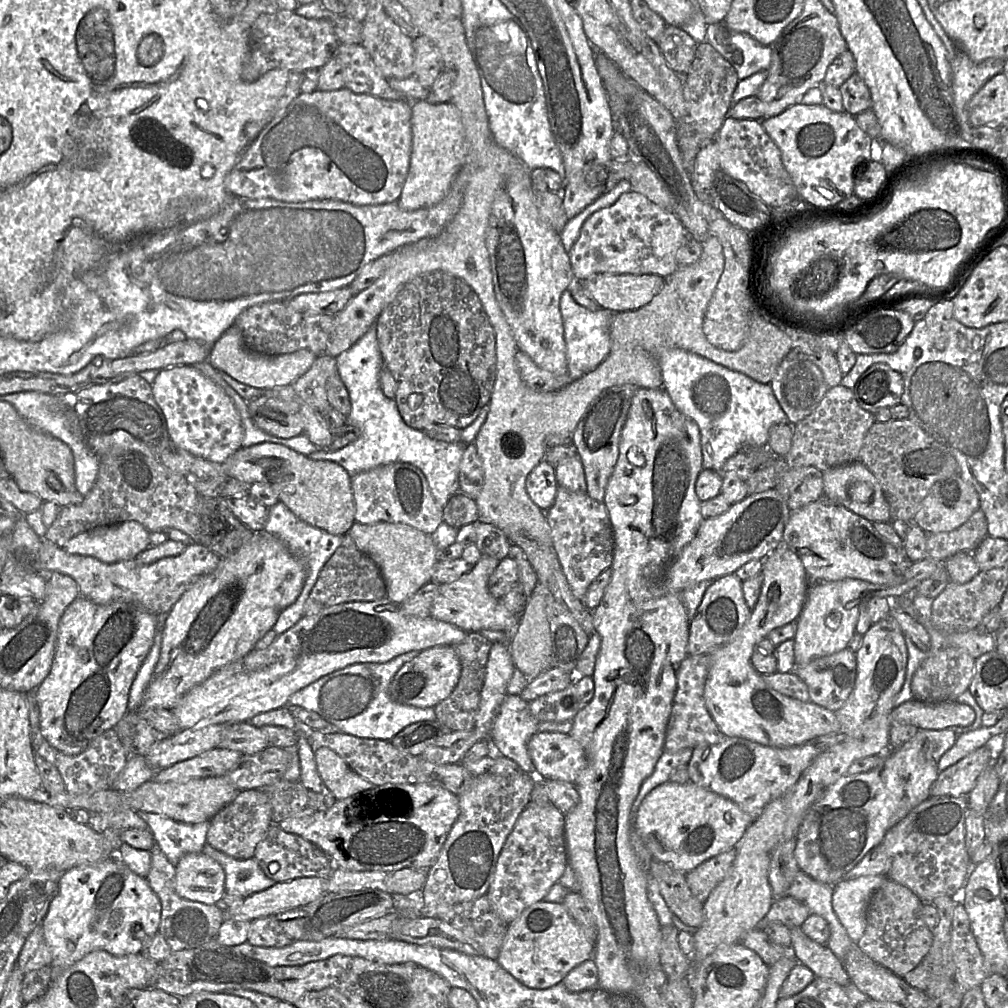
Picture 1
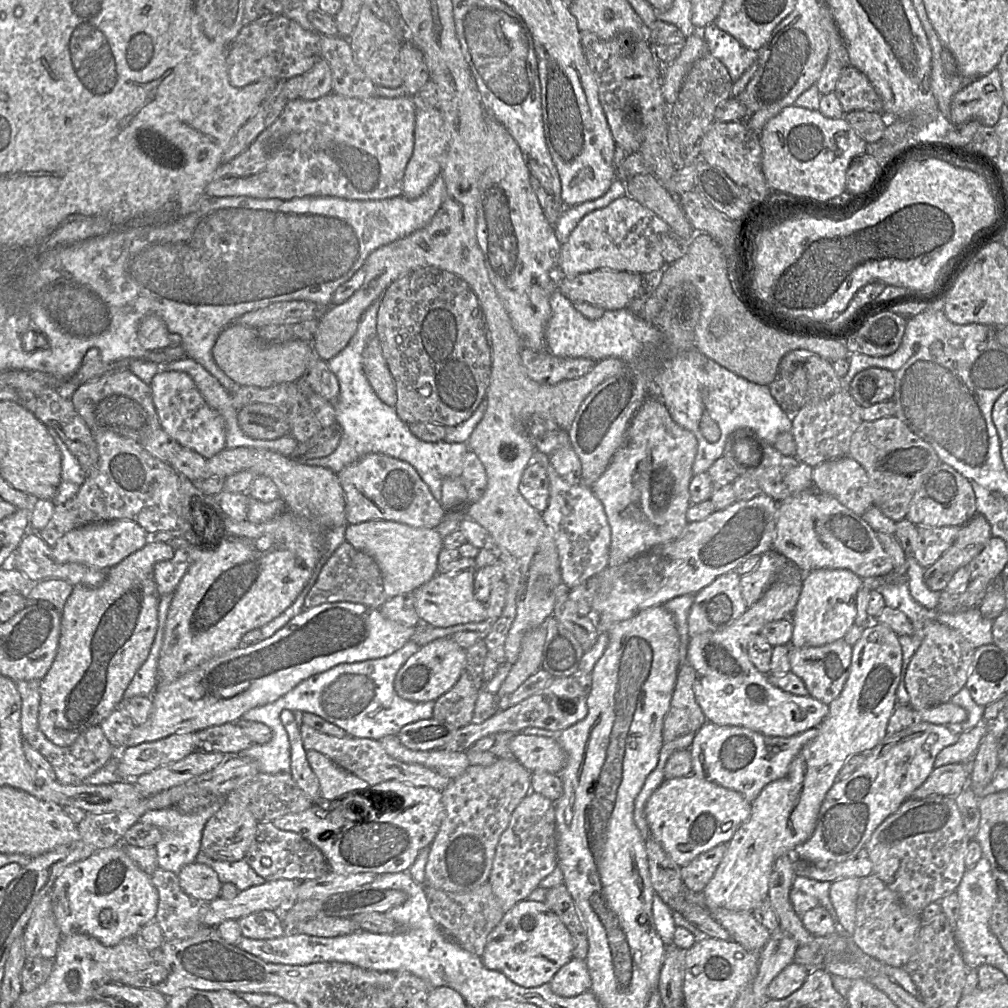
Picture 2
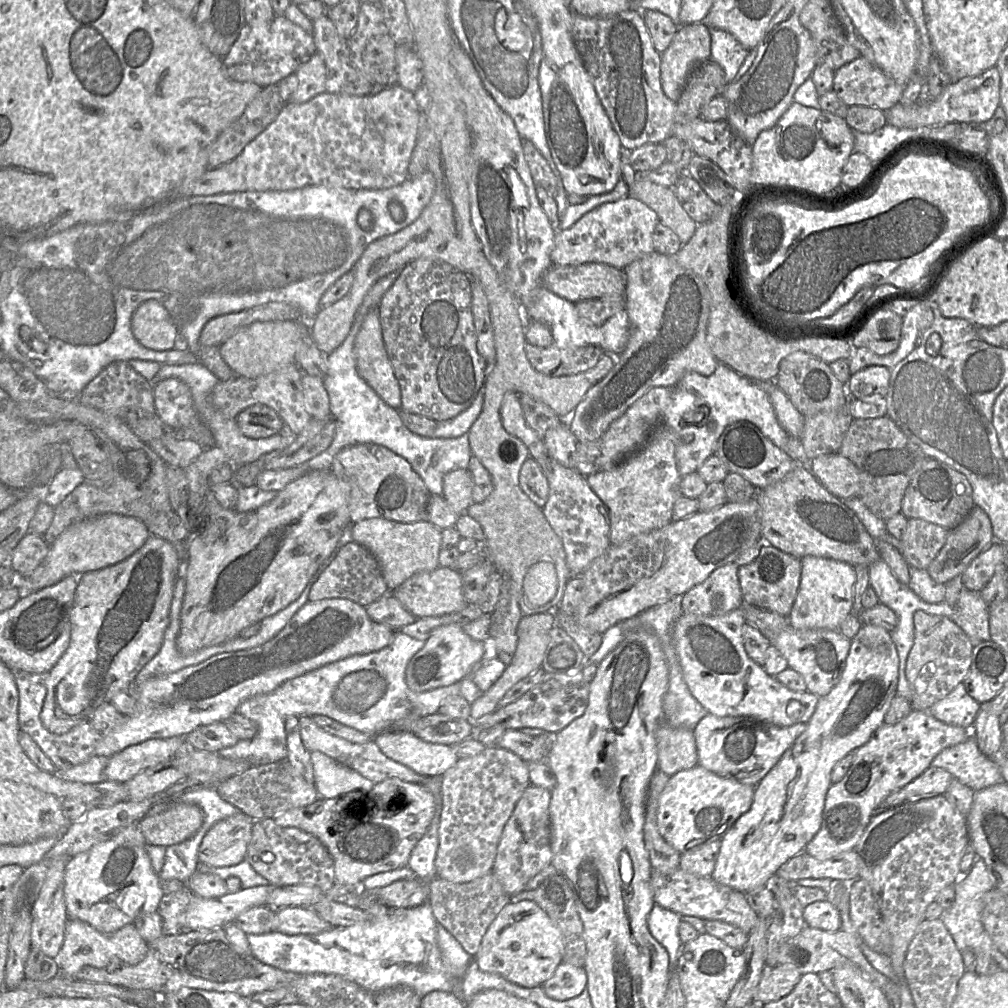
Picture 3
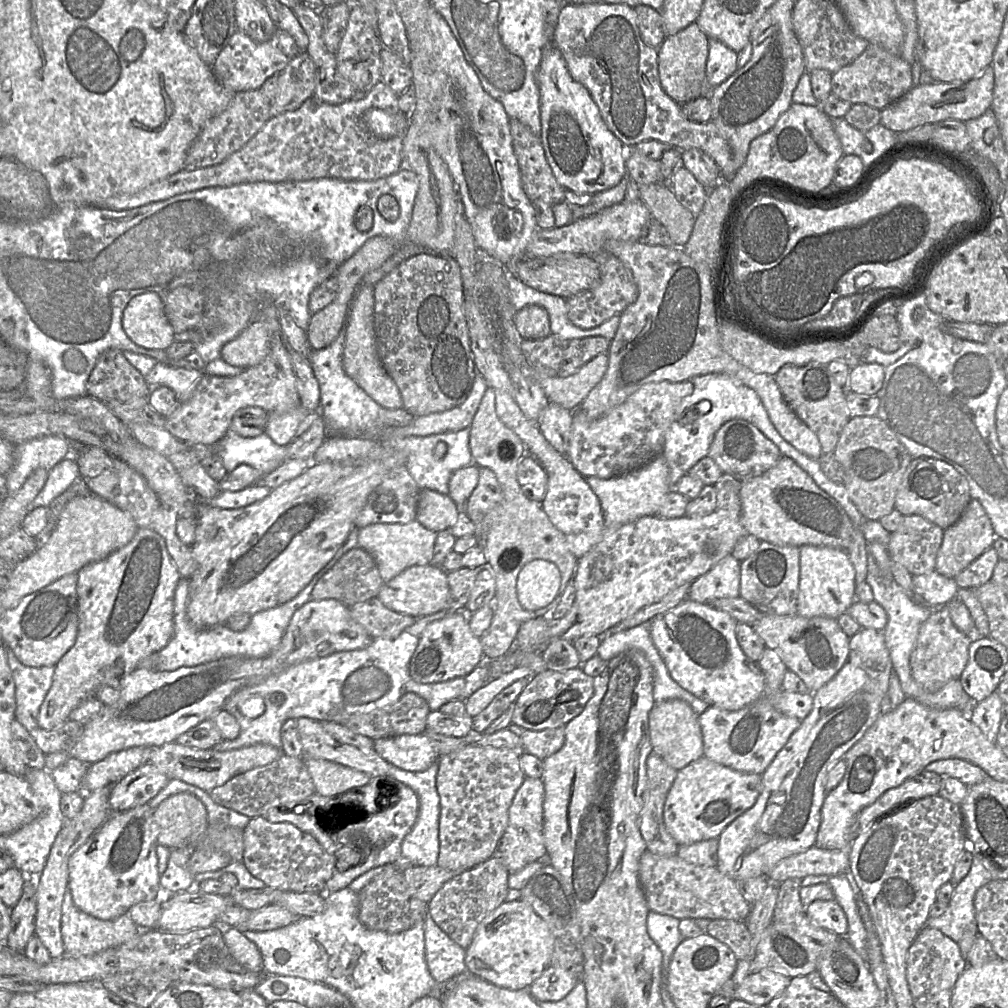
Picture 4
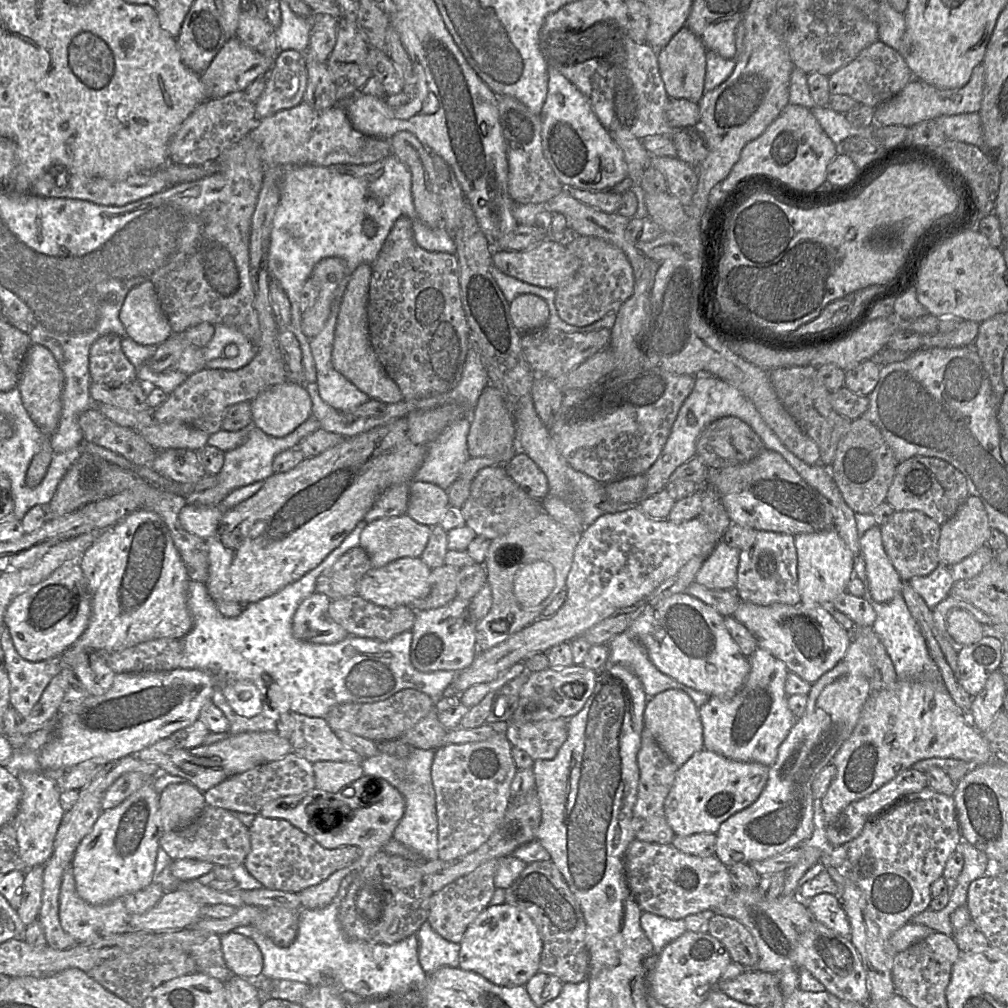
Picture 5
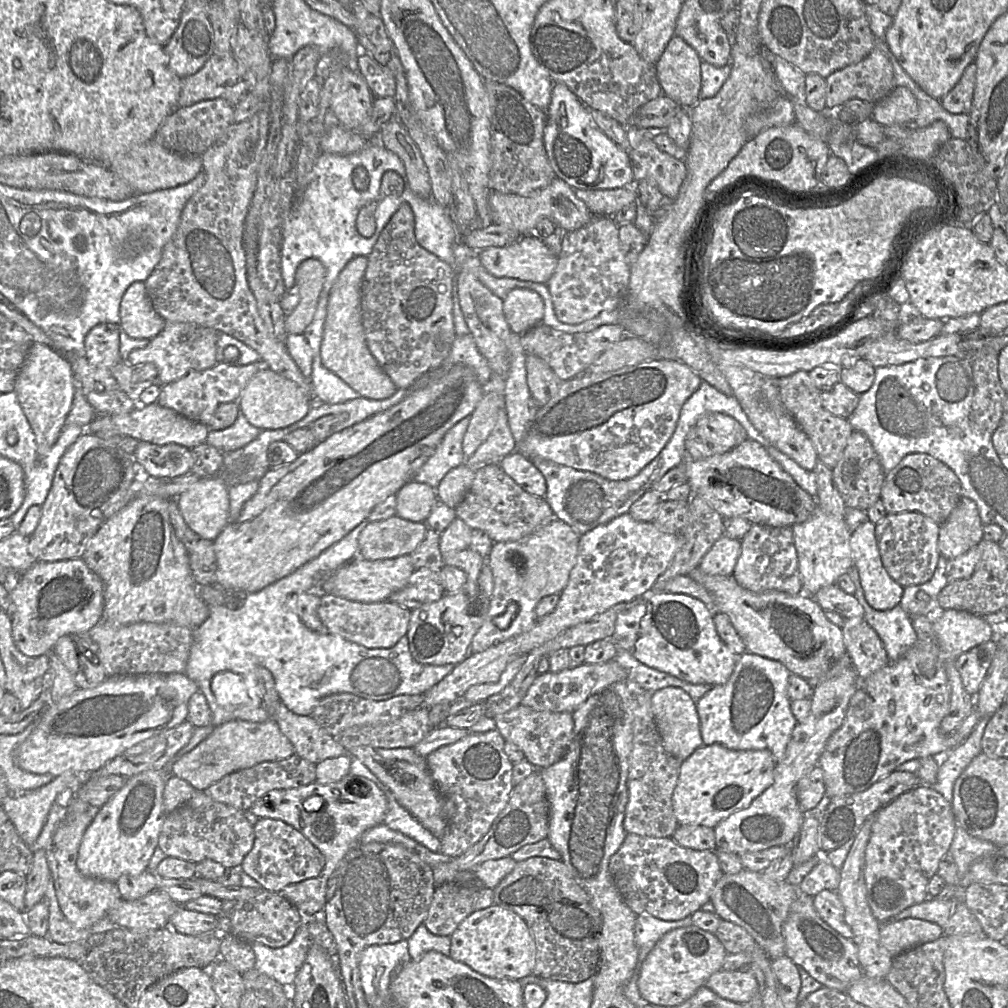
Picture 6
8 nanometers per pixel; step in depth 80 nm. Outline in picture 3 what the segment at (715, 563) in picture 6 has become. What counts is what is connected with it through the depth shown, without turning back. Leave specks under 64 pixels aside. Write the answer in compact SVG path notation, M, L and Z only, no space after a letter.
M735 562L721 566L715 569L705 581L682 595L680 598L683 613L717 617L740 609L744 600L738 578L738 569Z

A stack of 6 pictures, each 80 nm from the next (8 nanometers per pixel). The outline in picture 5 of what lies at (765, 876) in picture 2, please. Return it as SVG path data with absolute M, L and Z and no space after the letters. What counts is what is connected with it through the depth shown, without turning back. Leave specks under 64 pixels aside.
M854 641L841 661L811 684L804 714L781 743L775 762L758 799L724 821L716 835L715 855L726 866L750 864L801 845L815 828L815 798L812 784L853 732L872 691L874 667Z

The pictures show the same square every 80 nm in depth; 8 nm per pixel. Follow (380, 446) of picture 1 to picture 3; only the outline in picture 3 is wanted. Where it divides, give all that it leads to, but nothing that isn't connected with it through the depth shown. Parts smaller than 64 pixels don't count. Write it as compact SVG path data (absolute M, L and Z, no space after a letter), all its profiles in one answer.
M402 269L379 279L369 290L360 306L352 328L343 343L329 354L324 354L326 374L323 385L328 393L331 419L335 423L335 436L331 445L322 453L309 460L307 469L329 470L334 456L343 448L354 444L378 444L404 458L420 476L431 495L443 495L443 477L457 469L467 469L472 457L468 433L457 438L422 437L404 426L399 409L386 404L376 392L360 377L356 367L354 340L365 316L378 309L383 295L392 286Z

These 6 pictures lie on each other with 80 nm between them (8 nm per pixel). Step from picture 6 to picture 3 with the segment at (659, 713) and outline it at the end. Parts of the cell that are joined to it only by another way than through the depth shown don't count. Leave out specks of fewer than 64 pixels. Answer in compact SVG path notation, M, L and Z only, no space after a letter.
M661 720L655 736L658 752L657 768L665 774L671 776L698 764L694 731L676 728Z

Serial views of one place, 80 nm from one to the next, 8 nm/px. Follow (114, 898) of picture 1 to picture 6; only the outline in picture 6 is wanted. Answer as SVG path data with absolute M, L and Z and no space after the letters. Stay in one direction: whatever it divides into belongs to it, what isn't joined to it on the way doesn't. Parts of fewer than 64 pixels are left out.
M145 771L127 779L126 784L99 810L87 827L76 865L86 877L116 882L122 875L138 875L148 868L166 817L163 792L165 771Z

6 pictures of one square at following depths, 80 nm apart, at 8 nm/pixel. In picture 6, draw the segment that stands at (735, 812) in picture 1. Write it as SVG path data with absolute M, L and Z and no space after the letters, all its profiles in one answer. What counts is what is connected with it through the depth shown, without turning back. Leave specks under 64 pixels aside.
M721 744L702 745L680 763L672 793L678 824L714 828L734 812L747 808L773 782L776 762L767 749L732 750Z

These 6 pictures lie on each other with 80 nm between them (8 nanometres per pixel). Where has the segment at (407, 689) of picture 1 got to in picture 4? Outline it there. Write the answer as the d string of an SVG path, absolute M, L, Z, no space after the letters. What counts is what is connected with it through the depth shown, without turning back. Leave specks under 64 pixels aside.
M472 611L456 612L427 625L410 659L409 673L413 680L427 684L465 677L483 661L480 639L472 633L469 626L470 613Z

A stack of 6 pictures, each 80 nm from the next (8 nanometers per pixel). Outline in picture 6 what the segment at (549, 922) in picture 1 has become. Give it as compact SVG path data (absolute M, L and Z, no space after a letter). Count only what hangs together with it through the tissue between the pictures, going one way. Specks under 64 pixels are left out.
M498 905L478 910L465 918L450 935L450 955L486 977L518 981L530 976L535 967L536 946L525 921Z

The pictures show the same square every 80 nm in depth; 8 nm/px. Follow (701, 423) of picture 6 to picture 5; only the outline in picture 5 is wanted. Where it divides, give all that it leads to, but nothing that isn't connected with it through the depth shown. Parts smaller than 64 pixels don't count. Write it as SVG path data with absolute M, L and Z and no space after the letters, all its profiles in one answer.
M734 416L719 418L710 423L696 442L696 456L708 468L725 468L749 462L763 450L757 433Z

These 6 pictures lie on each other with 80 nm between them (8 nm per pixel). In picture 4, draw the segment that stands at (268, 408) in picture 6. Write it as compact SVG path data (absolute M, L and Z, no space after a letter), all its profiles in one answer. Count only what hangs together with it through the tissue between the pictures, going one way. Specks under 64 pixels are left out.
M302 405L296 409L269 414L265 434L278 445L287 445L294 439L299 425L304 421L308 412Z

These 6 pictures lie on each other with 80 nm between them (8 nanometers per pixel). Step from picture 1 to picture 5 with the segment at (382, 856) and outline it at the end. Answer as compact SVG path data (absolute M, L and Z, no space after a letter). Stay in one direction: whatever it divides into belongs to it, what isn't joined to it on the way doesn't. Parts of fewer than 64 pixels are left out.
M365 775L337 793L314 788L299 795L272 800L262 807L259 815L288 821L326 849L344 846L360 849L360 857L354 863L335 871L321 883L299 892L303 909L321 909L335 899L347 875L365 865L369 858L381 851L384 845L393 839L394 830L404 812L405 800L395 787L382 778Z

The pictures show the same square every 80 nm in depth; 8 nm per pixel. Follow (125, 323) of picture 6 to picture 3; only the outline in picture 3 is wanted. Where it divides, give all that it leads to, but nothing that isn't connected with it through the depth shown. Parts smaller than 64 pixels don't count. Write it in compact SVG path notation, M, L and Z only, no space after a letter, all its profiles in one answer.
M150 299L133 313L131 330L141 345L162 351L174 348L178 326L160 302Z

